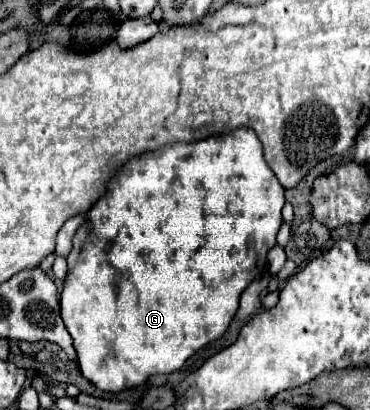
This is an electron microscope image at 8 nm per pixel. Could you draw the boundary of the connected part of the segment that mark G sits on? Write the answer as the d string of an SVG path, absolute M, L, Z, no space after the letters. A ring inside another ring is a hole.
M239 126L229 134L215 134L213 138L205 138L201 142L185 142L185 144L177 142L177 146L163 146L161 150L153 150L153 154L143 154L141 158L129 158L129 162L121 166L121 174L115 174L113 182L109 182L109 190L105 190L105 194L87 212L85 224L75 232L73 250L67 256L69 272L61 292L61 318L65 322L67 332L73 338L73 348L77 352L81 374L89 382L93 382L99 390L105 392L121 392L125 388L137 388L145 384L149 376L169 374L179 370L185 364L185 360L193 356L199 348L207 346L211 340L221 338L239 308L241 292L255 278L253 276L255 266L257 266L257 276L261 276L267 268L265 256L269 248L277 244L275 236L281 228L281 208L285 204L283 192L285 192L283 186L279 184L277 176L263 158L261 140L257 138L257 134L253 134L253 130L247 130L247 126Z

